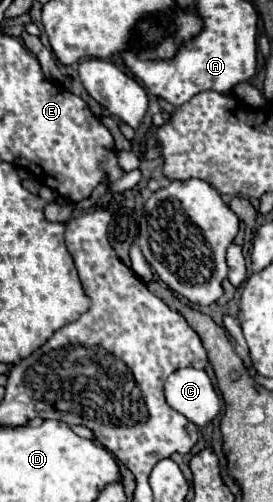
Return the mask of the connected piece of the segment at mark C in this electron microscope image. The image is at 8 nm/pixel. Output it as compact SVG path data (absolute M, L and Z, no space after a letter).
M179 368L165 382L165 398L171 408L181 412L197 426L211 422L219 410L221 400L205 370Z

